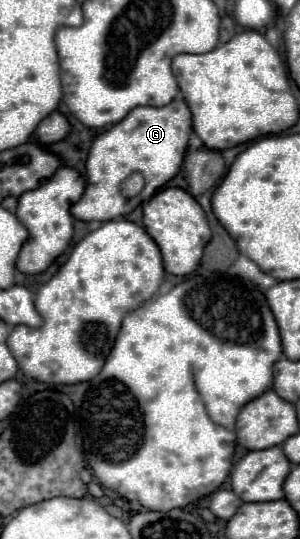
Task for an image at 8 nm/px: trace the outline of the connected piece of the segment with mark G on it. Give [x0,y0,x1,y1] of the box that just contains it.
[72,98,192,222]

